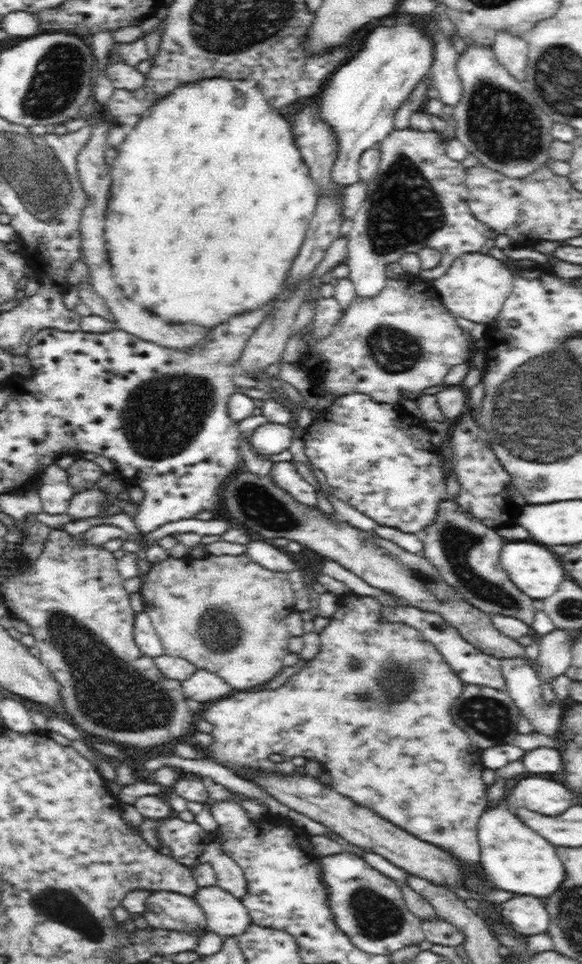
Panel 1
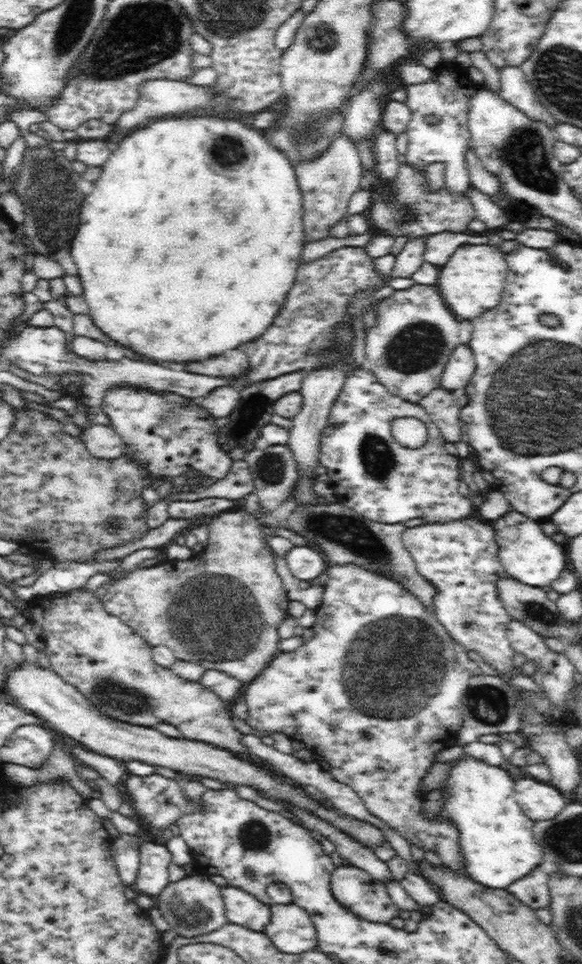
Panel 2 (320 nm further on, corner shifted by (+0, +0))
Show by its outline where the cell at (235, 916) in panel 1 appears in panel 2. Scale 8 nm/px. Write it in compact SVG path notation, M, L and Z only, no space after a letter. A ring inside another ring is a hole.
M226 886L221 888L224 912L229 923L244 926L255 932L265 932L270 922L270 906L262 903L248 891Z

